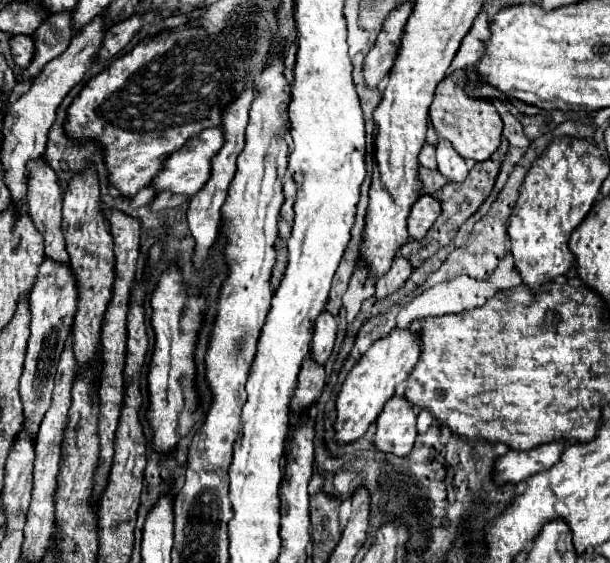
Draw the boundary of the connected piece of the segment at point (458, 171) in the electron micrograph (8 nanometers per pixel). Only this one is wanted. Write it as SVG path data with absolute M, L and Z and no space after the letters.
M449 141L437 143L437 169L449 181L455 181L455 183L461 183L469 173L465 159L459 157L459 153L455 153L455 147Z

